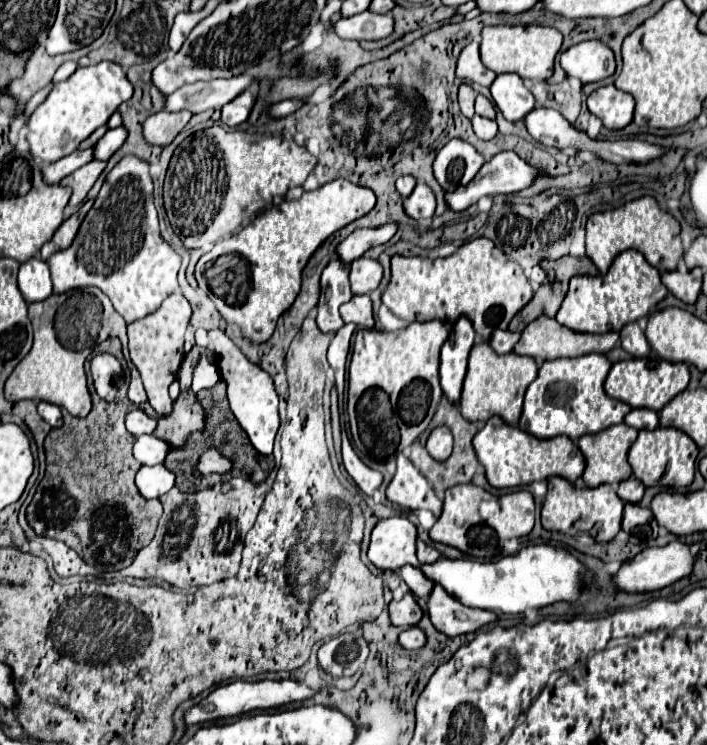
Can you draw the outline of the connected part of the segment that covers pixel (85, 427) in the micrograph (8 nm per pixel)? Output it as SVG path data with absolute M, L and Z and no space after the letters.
M91 386L91 398L93 408L85 418L75 418L67 410L63 410L63 426L47 434L47 470L37 490L39 502L31 502L27 506L27 522L37 534L65 542L87 564L97 566L103 572L113 572L127 568L133 562L135 552L139 552L145 544L149 544L149 540L153 540L163 508L153 506L151 512L147 500L133 500L133 436L125 428L125 414L133 408L133 404L127 400L125 388L121 388L121 392L117 394L117 402L107 402L99 398Z

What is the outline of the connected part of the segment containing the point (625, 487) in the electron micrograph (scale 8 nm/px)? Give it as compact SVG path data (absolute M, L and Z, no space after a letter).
M637 478L623 480L617 490L617 494L623 502L633 502L633 504L637 504L643 498L643 492L645 492L645 486Z

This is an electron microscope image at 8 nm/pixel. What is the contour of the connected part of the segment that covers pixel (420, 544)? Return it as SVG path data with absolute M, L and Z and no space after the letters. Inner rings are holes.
M417 540L417 558L419 558L421 564L429 564L433 560L439 560L441 554L435 548L427 546L423 540Z

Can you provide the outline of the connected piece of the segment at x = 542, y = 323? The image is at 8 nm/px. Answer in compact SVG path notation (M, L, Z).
M539 316L537 320L533 320L531 324L525 326L525 330L521 332L519 342L515 344L513 352L519 356L531 356L539 362L545 360L555 360L555 358L575 358L575 356L583 356L583 354L607 354L619 340L617 332L607 332L607 334L581 334L581 332L573 332L561 324L555 322L555 318L549 316Z

